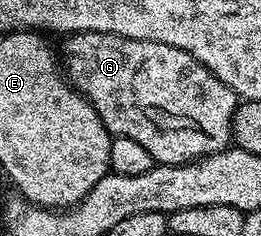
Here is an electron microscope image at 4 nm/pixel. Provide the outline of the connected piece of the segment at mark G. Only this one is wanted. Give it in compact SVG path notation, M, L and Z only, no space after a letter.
M72 32L65 40L66 45L60 48L64 75L72 87L94 107L96 114L100 114L111 137L132 138L144 146L148 154L152 154L155 165L187 164L231 147L232 122L240 97L224 86L224 82L220 82L212 70L196 62L192 54L164 42L124 38L103 32Z

